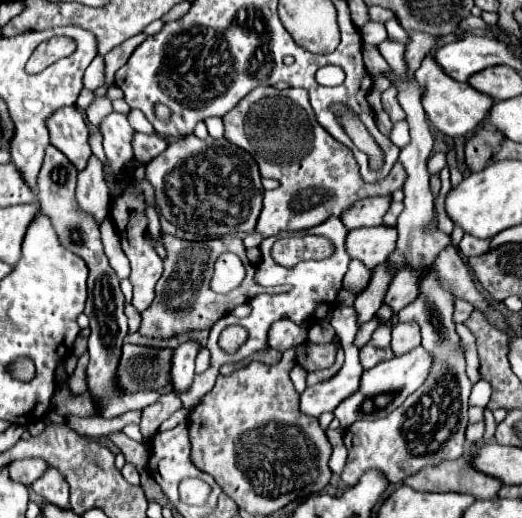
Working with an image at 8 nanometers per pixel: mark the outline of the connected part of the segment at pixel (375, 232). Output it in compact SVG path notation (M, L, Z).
M378 225L378 227L360 227L348 233L348 253L352 259L360 259L366 267L374 269L384 263L390 253L396 249L398 231L396 227Z

